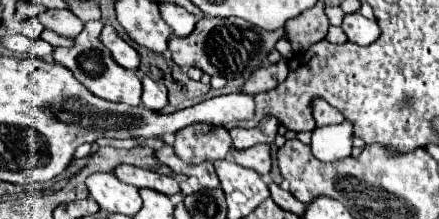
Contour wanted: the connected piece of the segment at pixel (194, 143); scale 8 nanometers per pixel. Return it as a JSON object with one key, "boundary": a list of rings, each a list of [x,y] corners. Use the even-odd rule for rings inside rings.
{"boundary":[[[199,124],[187,126],[175,134],[175,152],[185,162],[201,164],[201,162],[215,162],[223,160],[231,150],[231,136],[225,128]]]}

